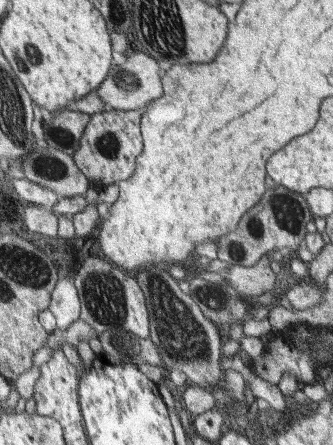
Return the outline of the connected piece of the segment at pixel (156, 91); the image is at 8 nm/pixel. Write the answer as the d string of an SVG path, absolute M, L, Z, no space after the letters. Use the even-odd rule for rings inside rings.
M141 52L127 54L127 59L122 65L118 65L110 72L96 90L98 99L108 105L108 108L116 110L136 110L148 106L150 102L162 97L161 71L156 59Z

